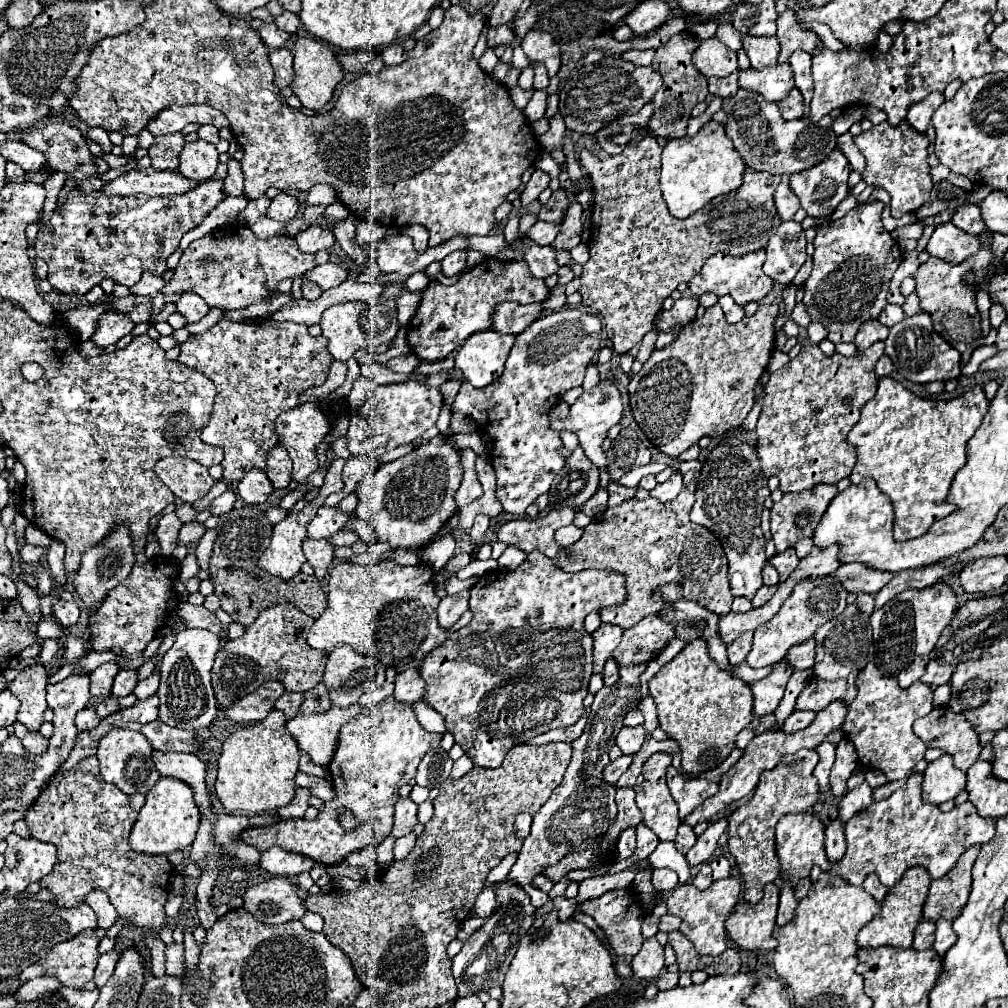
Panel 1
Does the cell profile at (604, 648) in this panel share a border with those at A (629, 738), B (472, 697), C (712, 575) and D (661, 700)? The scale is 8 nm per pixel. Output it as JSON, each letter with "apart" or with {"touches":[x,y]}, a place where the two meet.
{"A":"apart","B":{"touches":[592,654]},"C":{"touches":[613,624]},"D":"apart"}

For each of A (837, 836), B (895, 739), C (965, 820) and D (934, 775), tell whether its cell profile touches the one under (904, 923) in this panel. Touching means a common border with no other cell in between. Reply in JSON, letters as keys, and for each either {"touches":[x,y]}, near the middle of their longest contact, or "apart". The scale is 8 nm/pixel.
{"A":"apart","B":"apart","C":{"touches":[912,867]},"D":"apart"}

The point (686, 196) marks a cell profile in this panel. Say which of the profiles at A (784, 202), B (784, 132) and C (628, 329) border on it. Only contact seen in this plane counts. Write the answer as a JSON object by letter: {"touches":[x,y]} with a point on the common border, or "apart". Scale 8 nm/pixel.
{"A":"apart","B":{"touches":[734,147]},"C":{"touches":[700,209]}}

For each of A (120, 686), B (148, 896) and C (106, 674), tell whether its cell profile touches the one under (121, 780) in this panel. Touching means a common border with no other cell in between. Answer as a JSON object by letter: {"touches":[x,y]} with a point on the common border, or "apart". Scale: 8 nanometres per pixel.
{"A":"apart","B":{"touches":[108,781]},"C":"apart"}

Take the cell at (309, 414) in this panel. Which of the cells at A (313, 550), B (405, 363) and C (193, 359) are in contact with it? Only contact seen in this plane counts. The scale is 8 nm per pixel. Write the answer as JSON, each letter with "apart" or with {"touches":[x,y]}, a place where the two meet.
{"A":"apart","B":"apart","C":{"touches":[279,416]}}

